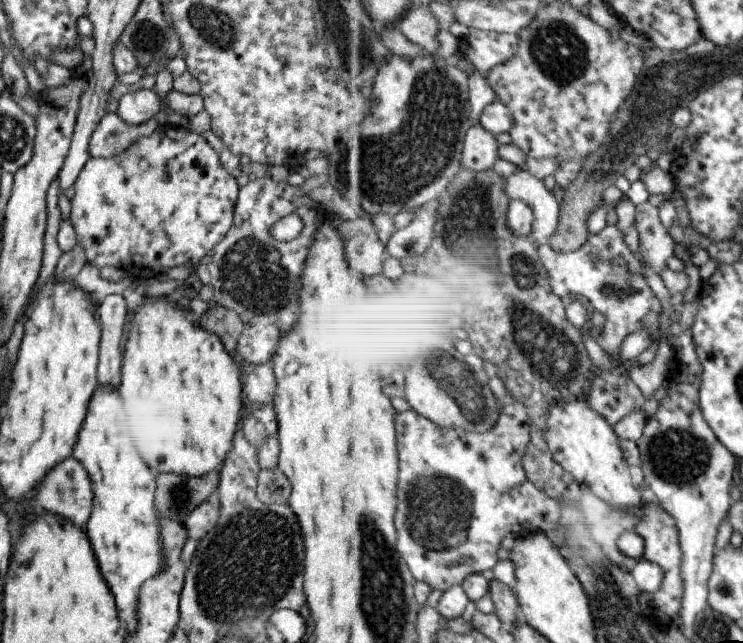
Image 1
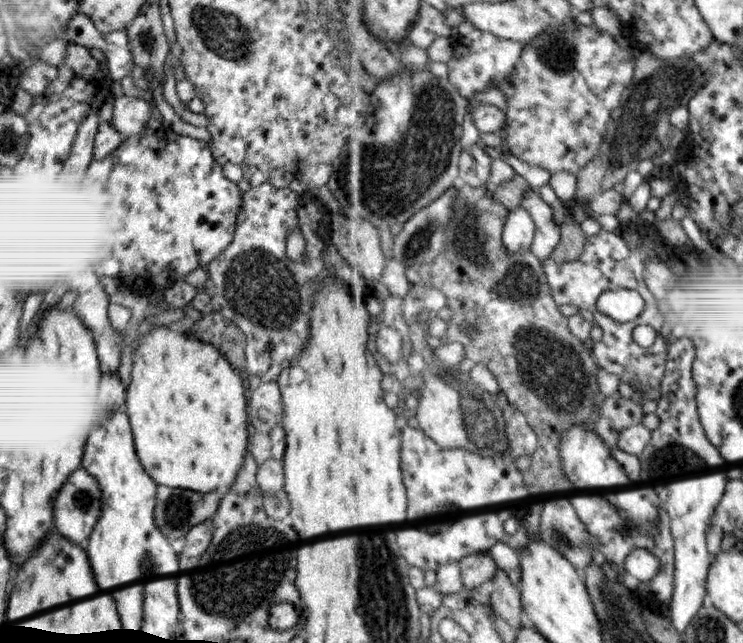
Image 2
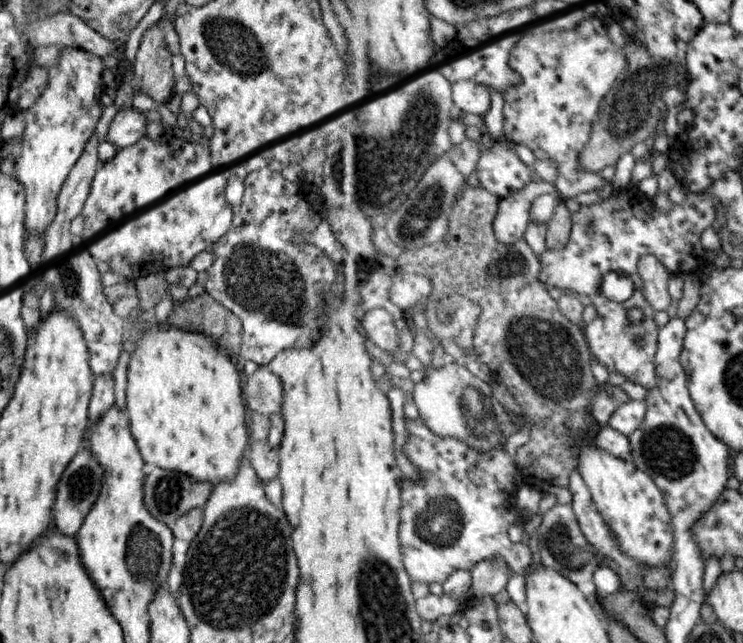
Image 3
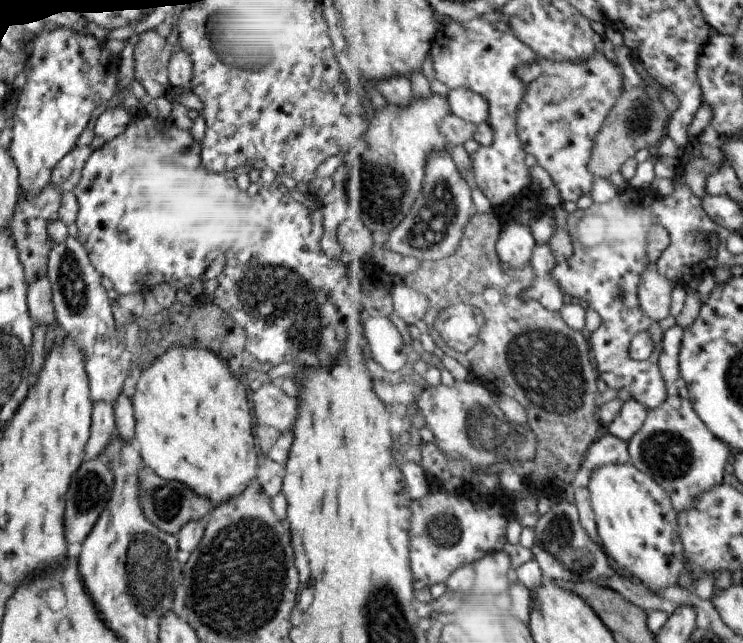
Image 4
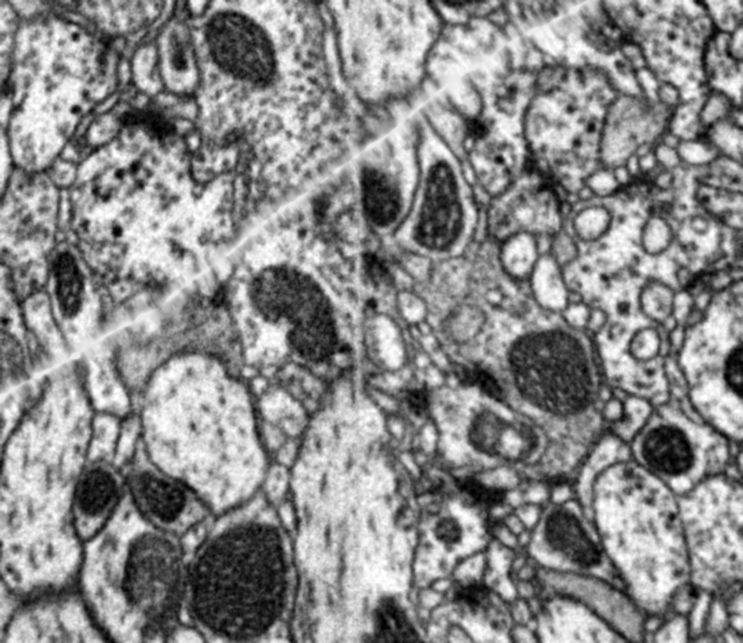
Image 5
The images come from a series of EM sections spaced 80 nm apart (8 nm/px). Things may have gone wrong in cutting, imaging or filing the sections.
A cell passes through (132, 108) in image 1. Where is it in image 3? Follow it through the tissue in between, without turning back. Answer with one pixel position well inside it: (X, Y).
(129, 125)

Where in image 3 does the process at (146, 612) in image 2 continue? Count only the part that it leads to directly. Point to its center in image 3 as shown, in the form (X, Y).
(168, 637)

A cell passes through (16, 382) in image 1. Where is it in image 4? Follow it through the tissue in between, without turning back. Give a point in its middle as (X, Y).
(42, 445)

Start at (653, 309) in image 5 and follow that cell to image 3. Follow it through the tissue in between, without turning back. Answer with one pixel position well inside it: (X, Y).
(656, 277)

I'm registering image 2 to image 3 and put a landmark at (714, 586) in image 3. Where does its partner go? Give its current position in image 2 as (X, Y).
(713, 577)

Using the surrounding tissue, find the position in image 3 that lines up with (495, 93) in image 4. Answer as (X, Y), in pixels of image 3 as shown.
(489, 81)

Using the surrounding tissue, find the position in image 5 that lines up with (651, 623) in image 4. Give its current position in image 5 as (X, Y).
(655, 621)

